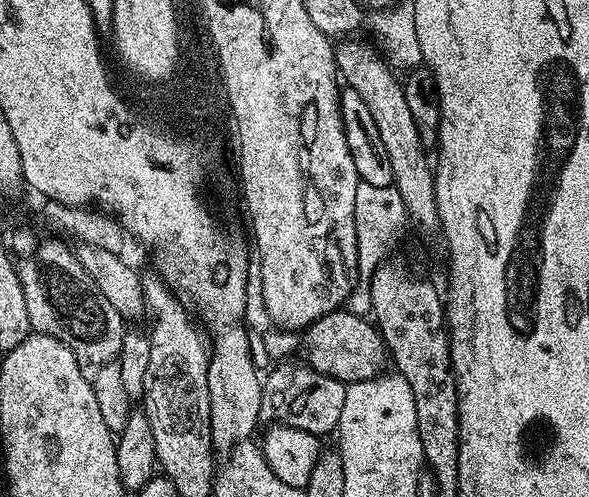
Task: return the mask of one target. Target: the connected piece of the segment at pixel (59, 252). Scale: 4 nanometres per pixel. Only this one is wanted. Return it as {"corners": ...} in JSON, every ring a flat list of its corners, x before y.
{"corners":[[42,239,32,256,24,257,17,264,17,273,27,294,27,318,33,332,63,342,75,354,83,375,92,378,103,366,118,359,126,325,115,306,99,294,72,247,57,240]]}

